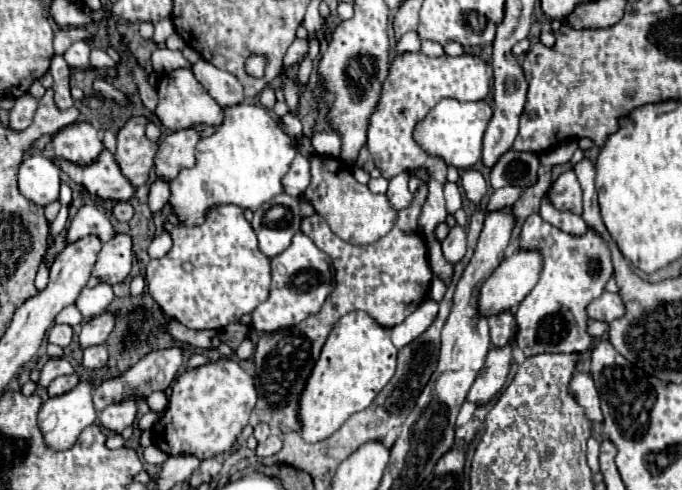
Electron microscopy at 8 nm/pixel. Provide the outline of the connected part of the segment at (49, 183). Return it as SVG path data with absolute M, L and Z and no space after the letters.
M30 155L22 159L18 167L18 189L28 201L42 207L48 205L58 199L60 167L44 155Z

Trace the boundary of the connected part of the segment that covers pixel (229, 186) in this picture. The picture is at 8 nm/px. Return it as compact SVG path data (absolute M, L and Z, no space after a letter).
M232 105L224 109L224 121L218 131L196 145L196 165L182 169L170 183L170 207L176 219L186 227L202 225L206 215L218 205L238 205L258 211L270 197L284 191L282 179L288 173L298 143L280 125L280 121L260 105Z

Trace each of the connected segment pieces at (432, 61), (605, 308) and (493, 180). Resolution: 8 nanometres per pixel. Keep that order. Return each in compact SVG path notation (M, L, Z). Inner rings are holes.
M404 53L404 55L396 55L394 61L388 67L388 77L382 83L382 91L380 91L380 99L378 105L374 109L374 113L368 119L368 151L374 159L376 169L380 169L382 177L392 179L398 173L412 173L416 167L428 167L432 179L430 179L430 195L424 201L424 209L418 217L418 231L422 233L422 237L426 241L434 239L434 231L440 223L444 223L446 219L446 201L444 201L444 193L442 193L442 183L446 181L446 165L442 159L434 159L430 155L426 155L412 139L412 129L416 125L418 119L422 119L440 99L450 97L456 101L482 101L486 99L490 91L490 79L486 75L486 63L480 57L474 55L460 55L460 57L450 57L450 55L442 55L442 57L426 57L424 53Z
M604 291L598 299L594 299L588 307L586 307L586 313L590 319L594 321L614 321L618 317L622 317L624 309L622 309L622 299L618 297L618 293L608 293Z
M508 149L490 169L490 185L494 189L506 185L520 185L520 187L534 185L538 177L538 167L540 167L538 155Z

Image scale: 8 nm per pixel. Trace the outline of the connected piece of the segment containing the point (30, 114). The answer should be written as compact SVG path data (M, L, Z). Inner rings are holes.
M26 93L26 97L16 99L16 103L14 103L12 111L10 111L10 127L14 131L26 129L32 123L38 105L40 105L40 101L36 97L32 97L30 93Z

